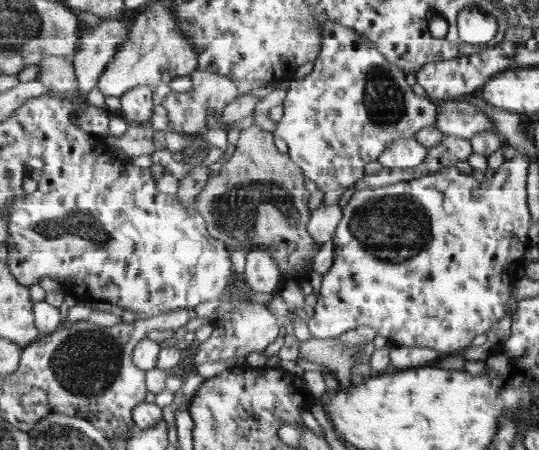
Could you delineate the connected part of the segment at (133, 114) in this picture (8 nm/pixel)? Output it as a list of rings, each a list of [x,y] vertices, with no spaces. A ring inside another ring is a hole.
[[[148,84],[134,86],[120,96],[121,116],[128,124],[147,124],[154,114],[154,87]]]

